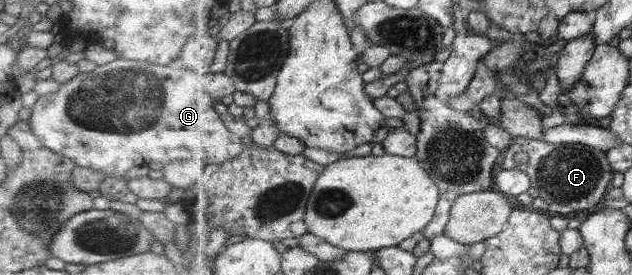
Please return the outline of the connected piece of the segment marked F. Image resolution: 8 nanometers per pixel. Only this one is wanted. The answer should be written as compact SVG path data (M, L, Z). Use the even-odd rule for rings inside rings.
M524 137L514 138L513 144L503 152L497 169L520 169L524 173L528 173L530 181L532 181L532 188L538 190L538 196L547 204L557 201L570 206L573 210L590 210L592 207L596 207L598 203L601 203L605 193L611 188L612 178L615 174L607 158L607 152L601 149L590 147L583 143L553 144L547 142L545 139L528 139ZM518 153L525 153L528 160L525 163L516 161Z

